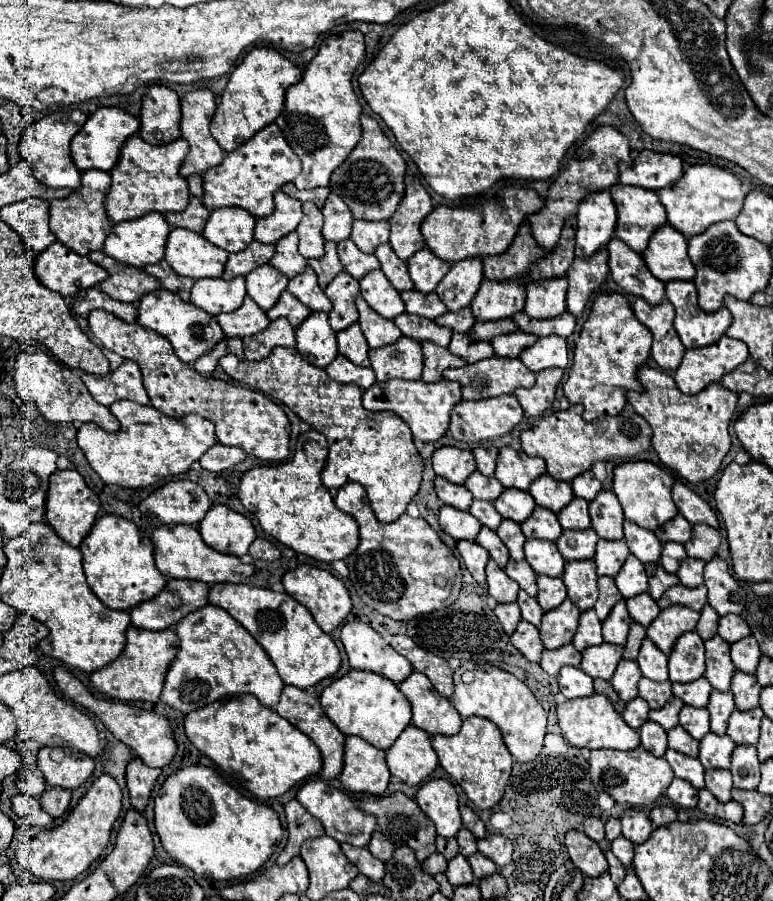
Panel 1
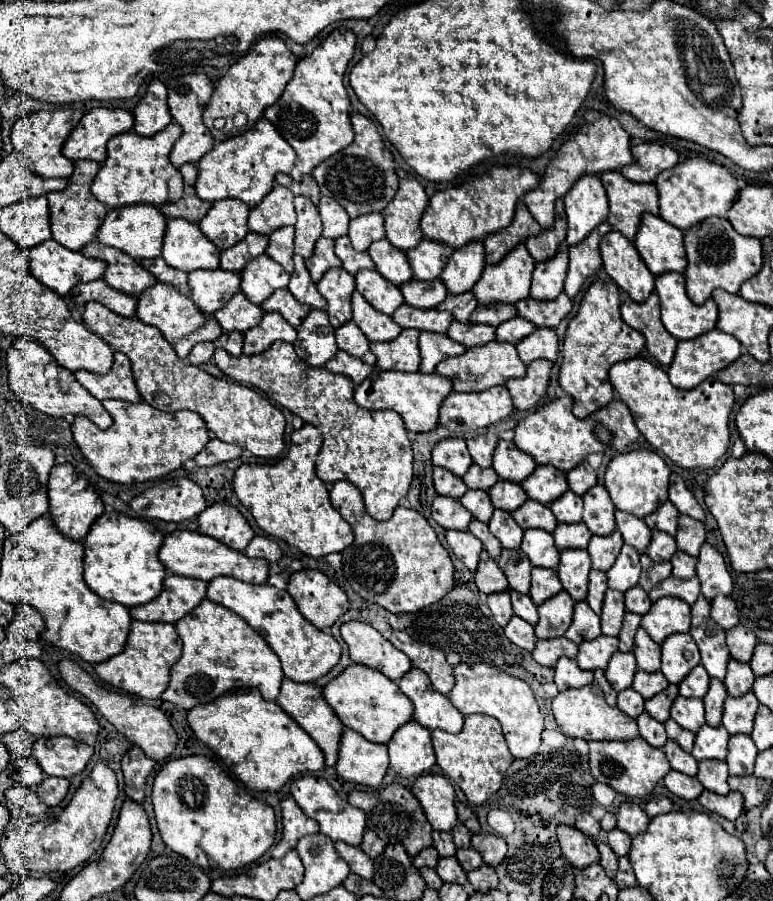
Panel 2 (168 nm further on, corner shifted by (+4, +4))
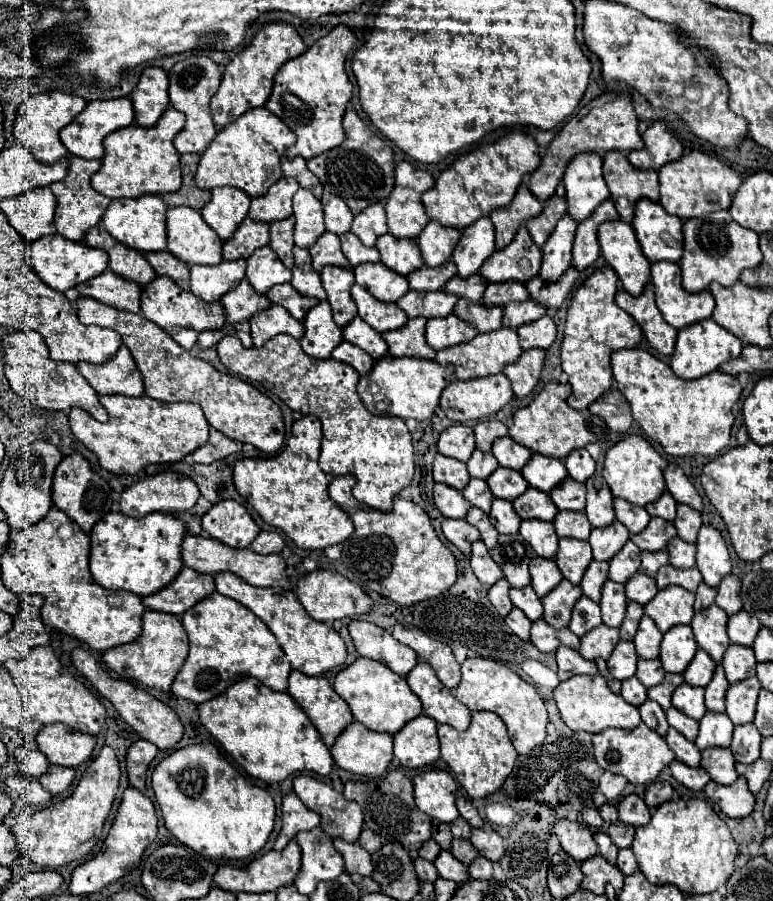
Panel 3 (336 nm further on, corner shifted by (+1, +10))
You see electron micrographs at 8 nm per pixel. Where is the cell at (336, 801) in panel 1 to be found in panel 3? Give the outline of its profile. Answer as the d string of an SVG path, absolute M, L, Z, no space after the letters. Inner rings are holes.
M306 774L294 778L294 792L310 810L320 814L320 826L330 838L338 836L346 842L358 840L364 824L364 814L358 802L346 800L326 782Z

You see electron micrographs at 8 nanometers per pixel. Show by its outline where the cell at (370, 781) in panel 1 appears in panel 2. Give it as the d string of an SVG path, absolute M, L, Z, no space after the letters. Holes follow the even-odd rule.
M345 728L339 744L339 758L335 770L341 778L363 786L377 788L389 768L389 756L385 744L375 744Z

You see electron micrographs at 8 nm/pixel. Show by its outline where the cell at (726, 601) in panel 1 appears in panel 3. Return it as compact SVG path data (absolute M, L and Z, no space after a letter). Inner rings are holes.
M702 526L696 542L696 568L708 586L718 586L730 574L730 556L724 538L714 526Z

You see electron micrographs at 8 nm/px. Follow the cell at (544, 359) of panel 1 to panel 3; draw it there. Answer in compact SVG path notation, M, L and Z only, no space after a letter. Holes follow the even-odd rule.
M542 316L536 322L520 326L518 336L520 336L520 346L524 350L530 350L530 348L546 350L556 340L556 324L550 316Z

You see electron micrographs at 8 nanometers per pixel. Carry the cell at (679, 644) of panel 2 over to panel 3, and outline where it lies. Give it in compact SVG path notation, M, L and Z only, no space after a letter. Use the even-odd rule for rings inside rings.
M674 626L664 634L660 660L666 672L682 674L690 660L694 658L698 646L690 626Z

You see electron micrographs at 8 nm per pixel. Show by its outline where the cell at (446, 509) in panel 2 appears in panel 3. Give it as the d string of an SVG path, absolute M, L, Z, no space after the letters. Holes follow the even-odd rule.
M434 484L434 504L446 518L466 518L468 510L472 508L462 492L446 484Z

